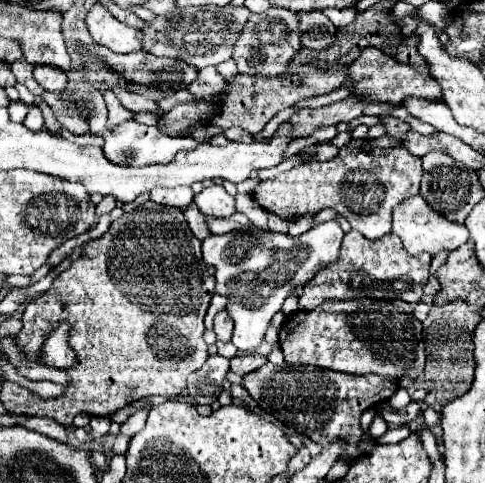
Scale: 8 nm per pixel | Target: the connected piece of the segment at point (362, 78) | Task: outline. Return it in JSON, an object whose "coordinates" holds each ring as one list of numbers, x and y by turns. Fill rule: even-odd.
{"coordinates":[[365,47,361,55,349,65,349,79,353,81,355,93,377,99,377,101,389,101,393,105,399,105,401,99,405,97,418,97,428,100,441,99,442,91,440,85,433,78,427,77,421,73,415,73,409,65,401,65,387,53,383,53,377,47]]}

